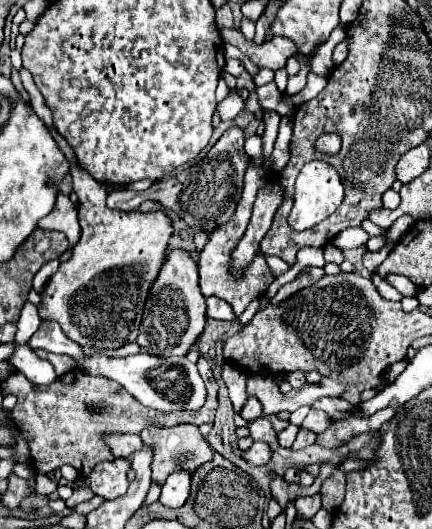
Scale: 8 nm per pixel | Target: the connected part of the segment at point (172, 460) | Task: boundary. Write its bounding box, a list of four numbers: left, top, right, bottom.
[139,423,211,485]

